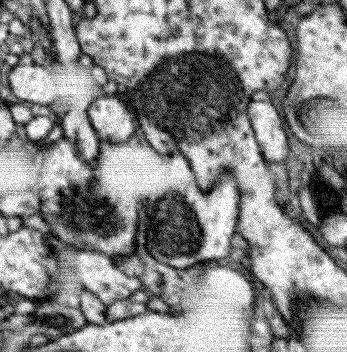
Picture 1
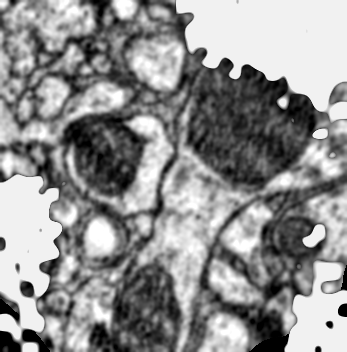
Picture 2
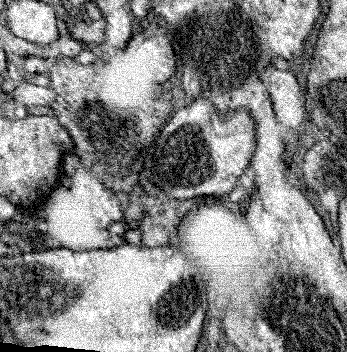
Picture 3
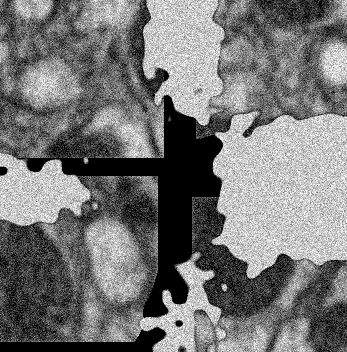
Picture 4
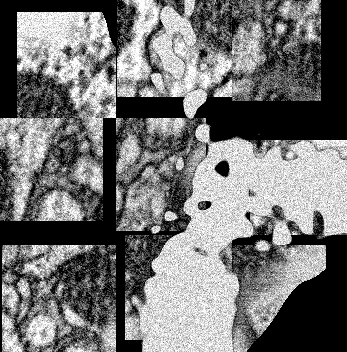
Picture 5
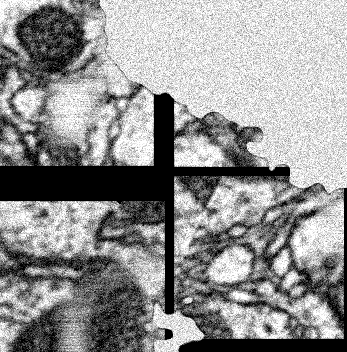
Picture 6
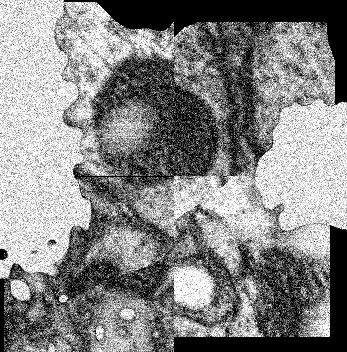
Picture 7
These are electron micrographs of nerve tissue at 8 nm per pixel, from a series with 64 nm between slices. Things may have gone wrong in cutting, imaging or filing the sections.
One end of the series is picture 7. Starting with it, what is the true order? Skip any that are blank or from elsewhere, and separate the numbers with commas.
7, 6, 4, 2, 5, 1, 3

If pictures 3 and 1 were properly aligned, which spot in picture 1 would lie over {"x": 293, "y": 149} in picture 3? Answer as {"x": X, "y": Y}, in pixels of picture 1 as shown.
{"x": 282, "y": 185}

